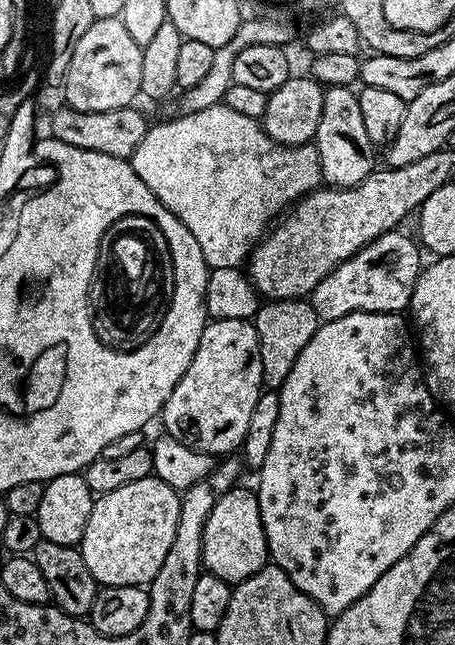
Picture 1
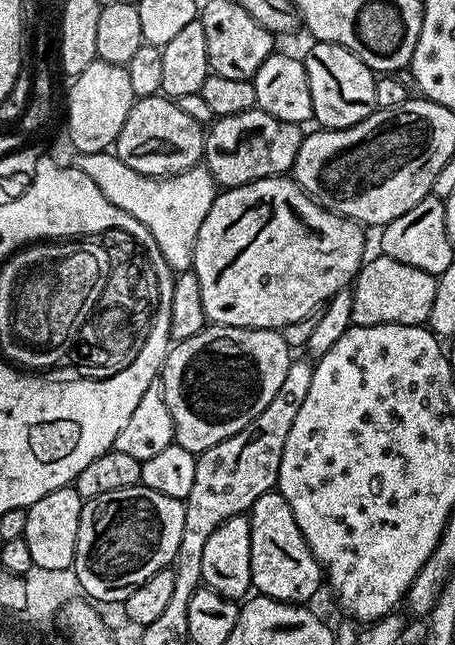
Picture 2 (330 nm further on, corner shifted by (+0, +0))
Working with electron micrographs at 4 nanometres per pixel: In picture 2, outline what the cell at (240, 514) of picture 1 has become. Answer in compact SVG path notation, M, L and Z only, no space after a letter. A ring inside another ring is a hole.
M279 490L267 492L254 502L247 517L250 522L250 574L253 589L261 596L286 600L289 604L311 601L313 594L322 587L322 569L314 558L302 530L298 530L298 522L294 522L294 510L290 510L290 502L286 502Z

